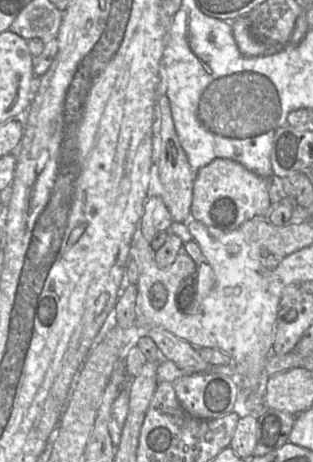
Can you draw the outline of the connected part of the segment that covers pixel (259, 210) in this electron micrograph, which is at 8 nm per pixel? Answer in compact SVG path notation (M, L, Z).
M217 158L196 173L190 218L230 232L256 216L267 216L273 205L269 197L269 180L262 178L231 159Z

